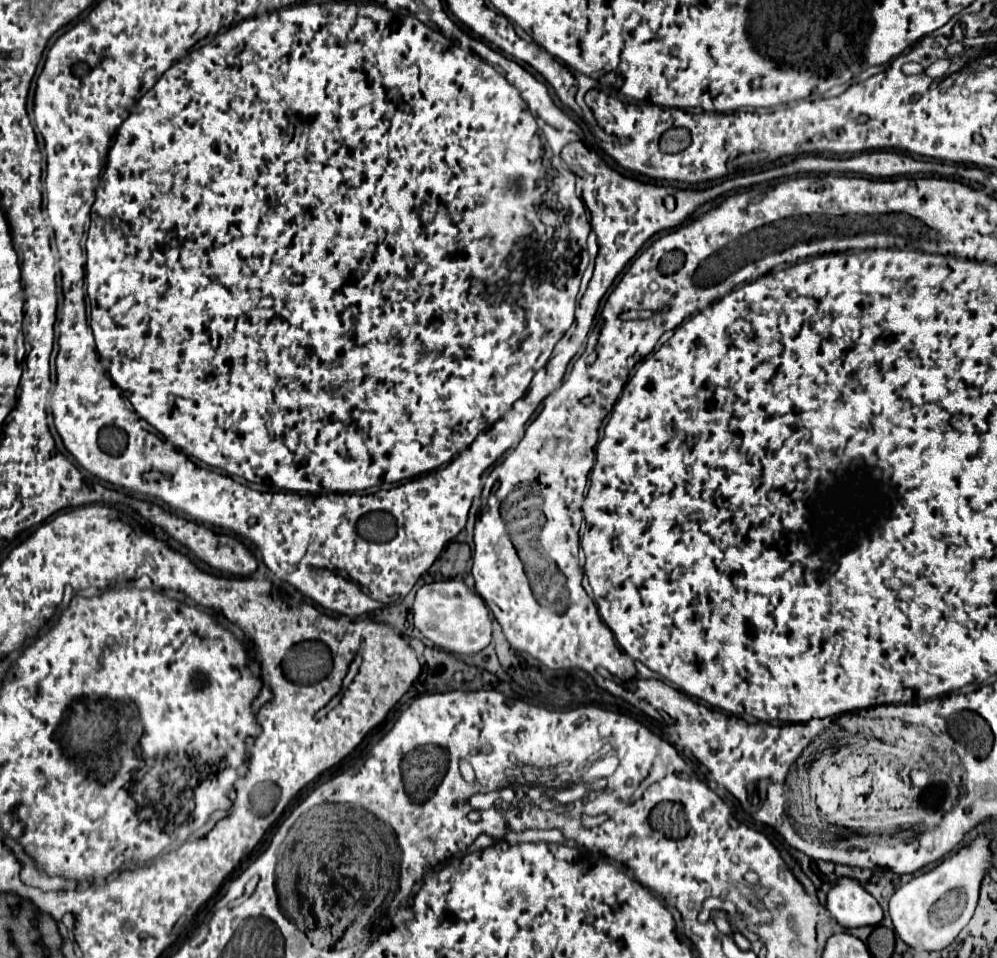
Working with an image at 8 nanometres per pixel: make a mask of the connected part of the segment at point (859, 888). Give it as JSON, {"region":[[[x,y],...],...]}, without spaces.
{"region":[[[840,877],[828,891],[826,907],[842,927],[878,925],[882,909],[878,901],[864,889],[864,885],[850,877]]]}

